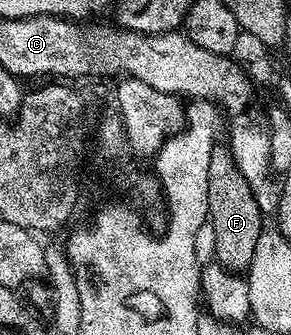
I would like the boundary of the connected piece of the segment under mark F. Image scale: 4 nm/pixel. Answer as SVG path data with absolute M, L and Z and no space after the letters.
M218 143L210 155L207 169L207 211L215 260L231 271L245 272L252 261L258 237L264 230L264 213L257 205L249 183L238 171L231 148L222 143Z

